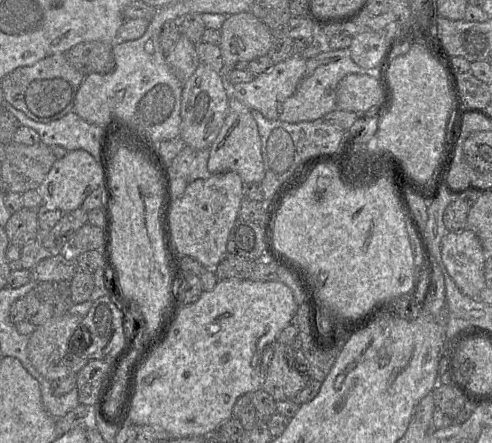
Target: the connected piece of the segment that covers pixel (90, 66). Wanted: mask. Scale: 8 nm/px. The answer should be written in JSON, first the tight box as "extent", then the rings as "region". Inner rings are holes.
{"extent":[65,41,115,75],"region":[[[101,41],[82,42],[65,53],[68,62],[83,75],[106,74],[115,68],[113,43]]]}

